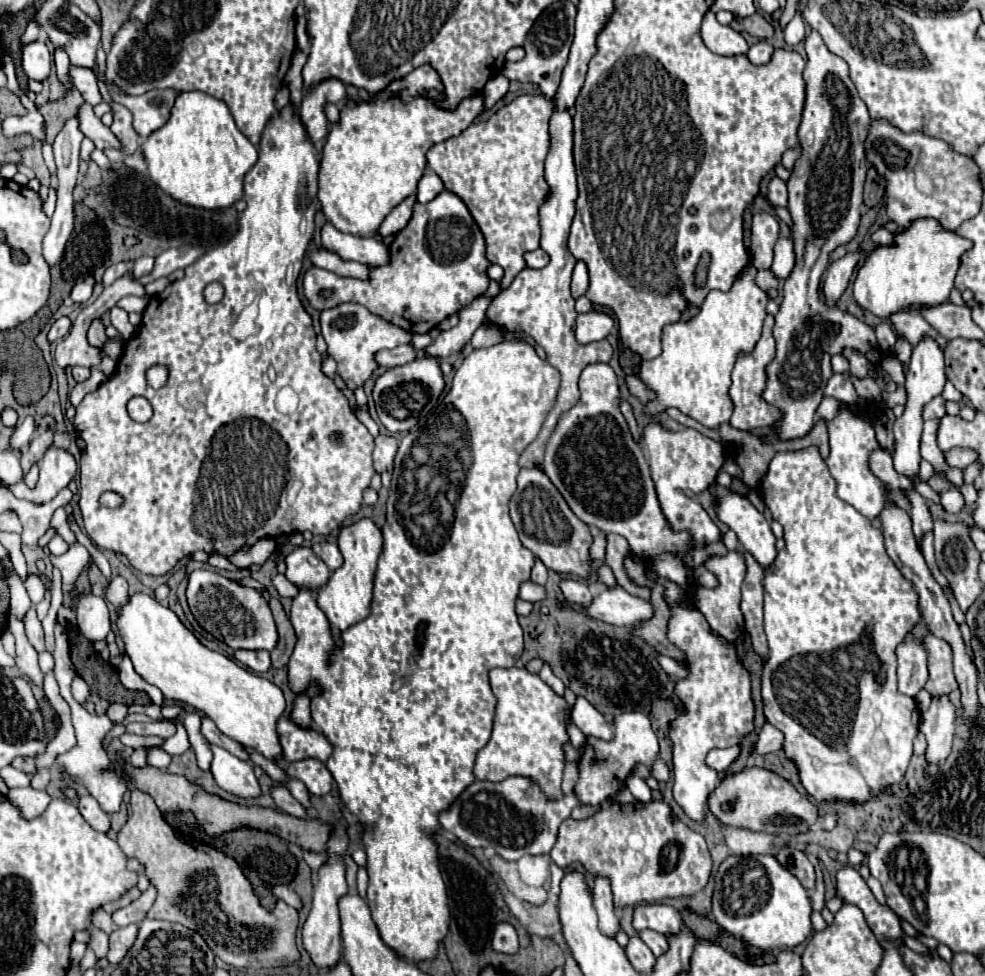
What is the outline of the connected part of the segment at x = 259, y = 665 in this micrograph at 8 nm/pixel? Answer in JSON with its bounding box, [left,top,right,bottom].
[235,649,271,673]

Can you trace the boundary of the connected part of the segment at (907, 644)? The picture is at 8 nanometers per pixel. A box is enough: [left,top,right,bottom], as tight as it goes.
[897,621,929,697]

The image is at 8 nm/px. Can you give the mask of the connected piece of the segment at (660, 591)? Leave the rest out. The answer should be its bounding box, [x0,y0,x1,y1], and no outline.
[635,583,687,661]

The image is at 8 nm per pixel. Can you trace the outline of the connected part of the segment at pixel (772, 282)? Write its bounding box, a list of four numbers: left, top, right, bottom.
[755,269,779,291]

